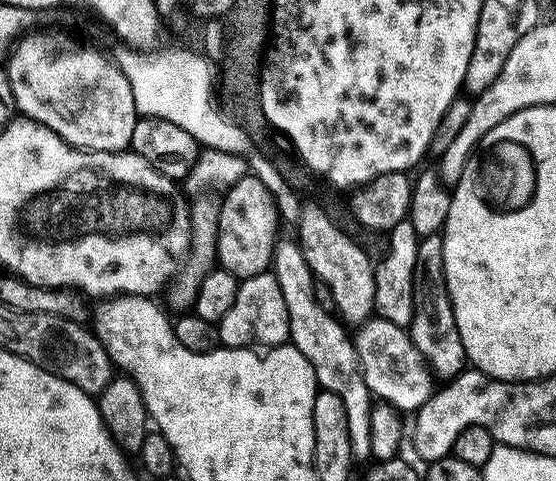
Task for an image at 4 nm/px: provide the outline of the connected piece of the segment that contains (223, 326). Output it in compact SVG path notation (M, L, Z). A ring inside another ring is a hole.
M271 271L258 272L244 278L239 284L231 309L218 322L218 340L227 347L270 347L280 346L289 339L289 318L287 317L286 302L283 299L284 288Z

